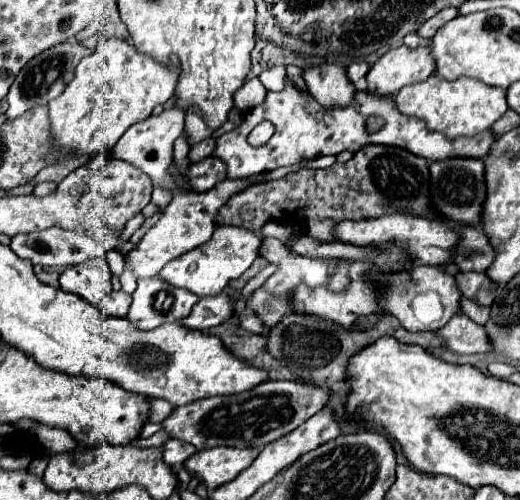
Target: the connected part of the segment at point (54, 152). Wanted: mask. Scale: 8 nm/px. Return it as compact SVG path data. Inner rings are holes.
M103 39L99 47L79 61L73 81L65 91L49 101L49 151L43 159L51 165L65 163L81 155L95 155L113 149L119 137L135 123L147 119L155 105L163 105L173 97L177 71L167 69L137 49L125 39ZM67 149L67 153L63 153Z

